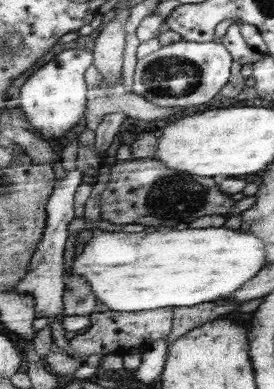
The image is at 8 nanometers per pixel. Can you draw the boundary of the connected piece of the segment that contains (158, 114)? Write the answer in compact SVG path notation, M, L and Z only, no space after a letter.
M121 76L111 89L107 89L103 84L93 88L87 104L87 114L90 115L104 117L115 112L123 112L126 117L145 120L145 122L169 121L169 116L175 114L177 108L163 108L163 106L147 102L145 98L132 91L125 91L123 76Z

